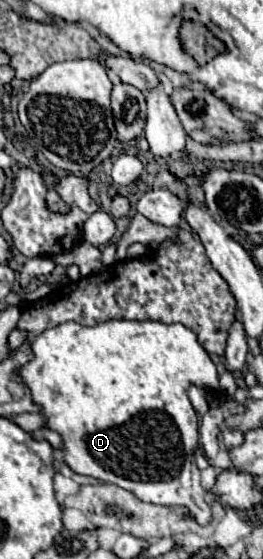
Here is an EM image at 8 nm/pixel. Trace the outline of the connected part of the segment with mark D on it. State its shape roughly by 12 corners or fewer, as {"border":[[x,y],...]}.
{"border":[[75,321],[23,369],[63,459],[211,523],[185,325]]}

